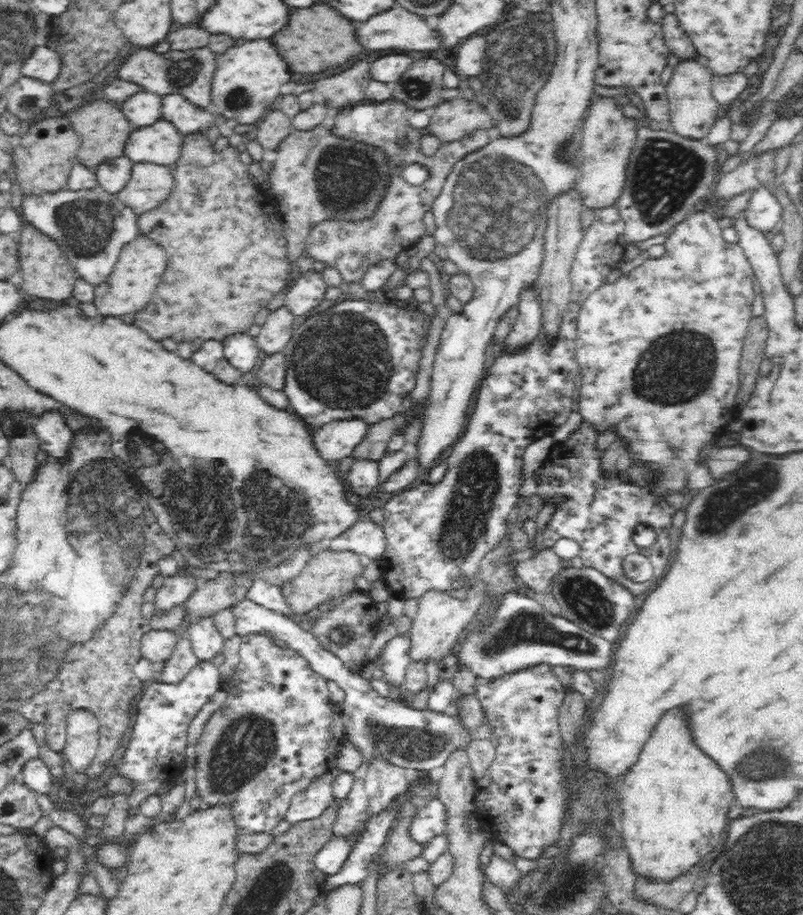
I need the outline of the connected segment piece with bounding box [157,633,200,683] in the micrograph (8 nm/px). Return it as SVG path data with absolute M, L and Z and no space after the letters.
M181 633L171 657L161 664L157 679L164 683L181 682L199 663L200 660L192 652L190 641Z

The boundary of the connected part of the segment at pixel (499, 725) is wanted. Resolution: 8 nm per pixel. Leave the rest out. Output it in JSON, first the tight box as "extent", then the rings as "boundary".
{"extent":[473,662,570,860],"boundary":[[[545,662],[514,672],[504,672],[492,679],[480,683],[475,694],[488,718],[491,728],[489,739],[495,747],[495,756],[487,769],[486,777],[475,780],[473,814],[478,818],[483,832],[510,846],[515,855],[532,860],[538,858],[546,848],[556,844],[566,818],[566,794],[570,794],[570,790],[564,782],[568,780],[570,772],[562,768],[565,752],[559,731],[559,710],[568,689],[556,678],[552,665]]]}

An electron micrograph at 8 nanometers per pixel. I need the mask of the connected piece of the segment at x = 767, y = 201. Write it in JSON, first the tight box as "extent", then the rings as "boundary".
{"extent":[743,185,782,235],"boundary":[[[766,185],[756,190],[749,199],[748,208],[743,212],[744,217],[752,226],[770,235],[782,222],[781,202]]]}

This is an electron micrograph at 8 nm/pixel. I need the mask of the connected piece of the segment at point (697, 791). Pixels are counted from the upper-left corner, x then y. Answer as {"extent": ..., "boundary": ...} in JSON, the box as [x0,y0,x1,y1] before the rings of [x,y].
{"extent":[616,708,736,880],"boundary":[[[680,708],[668,710],[660,722],[656,724],[650,740],[640,750],[638,760],[621,775],[622,784],[617,793],[616,801],[620,807],[620,834],[623,846],[629,852],[633,869],[639,876],[649,876],[657,880],[670,880],[690,866],[700,862],[712,848],[718,844],[722,832],[726,831],[726,824],[731,814],[728,813],[730,802],[736,802],[736,796],[730,778],[720,766],[700,750],[690,736],[688,720]]]}

